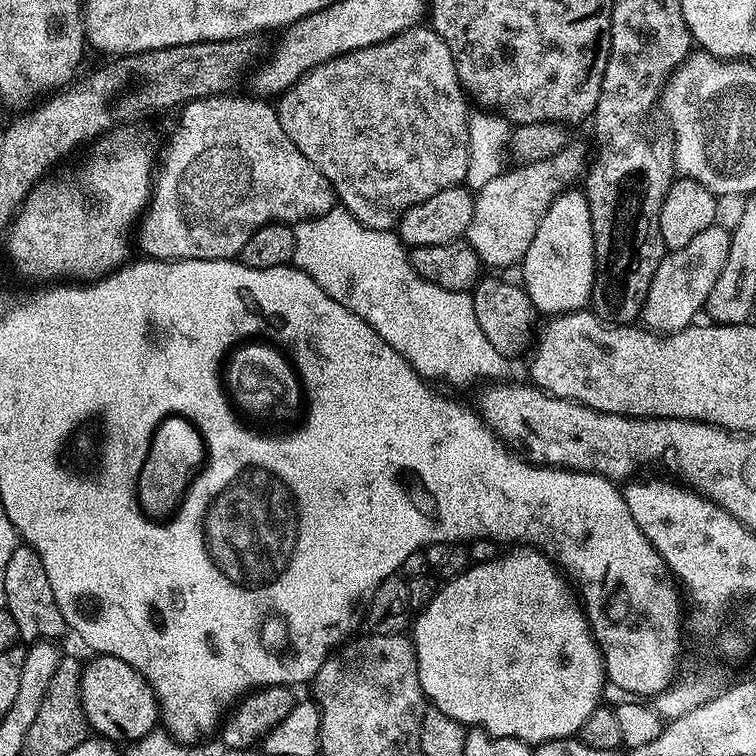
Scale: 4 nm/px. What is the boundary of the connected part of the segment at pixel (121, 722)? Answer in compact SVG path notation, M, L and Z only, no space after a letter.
M96 654L91 659L89 664L83 665L80 674L80 701L89 729L113 742L140 740L153 731L160 720L160 705L156 703L156 695L146 678L117 656Z

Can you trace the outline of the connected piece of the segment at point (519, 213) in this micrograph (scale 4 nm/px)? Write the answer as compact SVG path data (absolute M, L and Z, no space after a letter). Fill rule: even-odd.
M569 146L548 160L509 167L509 172L508 169L501 171L479 188L472 202L474 218L470 218L466 242L478 254L481 265L488 267L489 264L492 268L519 265L526 250L530 250L530 242L534 242L534 234L546 210L550 210L561 192L581 179L585 168L583 150Z

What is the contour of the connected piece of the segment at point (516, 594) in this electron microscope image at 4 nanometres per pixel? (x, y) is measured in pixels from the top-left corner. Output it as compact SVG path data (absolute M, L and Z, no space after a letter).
M516 546L504 551L485 564L473 563L461 576L451 577L445 583L448 584L445 588L444 585L437 587L436 597L430 602L430 606L419 609L410 628L410 639L416 646L418 678L427 703L433 708L442 710L442 714L450 714L450 718L454 718L460 724L479 726L495 736L516 736L533 746L554 738L576 736L582 722L586 722L587 716L595 708L601 707L603 686L606 681L604 658L600 654L600 645L592 636L592 627L588 624L588 614L584 610L577 589L570 583L569 577L557 567L551 555L543 556L540 553L543 551L536 546Z

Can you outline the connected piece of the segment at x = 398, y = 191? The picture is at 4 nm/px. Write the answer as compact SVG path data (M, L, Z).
M417 26L414 28L407 28L404 32L397 33L396 36L391 36L389 40L382 40L372 46L359 48L353 52L343 52L340 56L330 58L326 62L322 62L317 68L311 68L305 76L301 76L287 92L283 93L278 100L278 118L282 122L282 130L286 130L286 134L290 138L290 142L294 142L294 146L298 146L298 150L302 150L302 154L306 154L306 158L317 170L325 176L332 188L336 191L337 201L350 214L354 214L354 218L358 218L358 222L362 222L366 226L370 226L374 230L392 230L399 225L400 215L410 206L414 206L418 202L426 202L426 198L430 198L434 194L438 194L438 190L446 190L447 188L454 188L463 185L468 178L468 121L470 119L470 101L460 84L460 79L456 73L456 63L450 54L450 46L446 46L446 42L442 42L442 38L436 32L432 31L428 26Z

